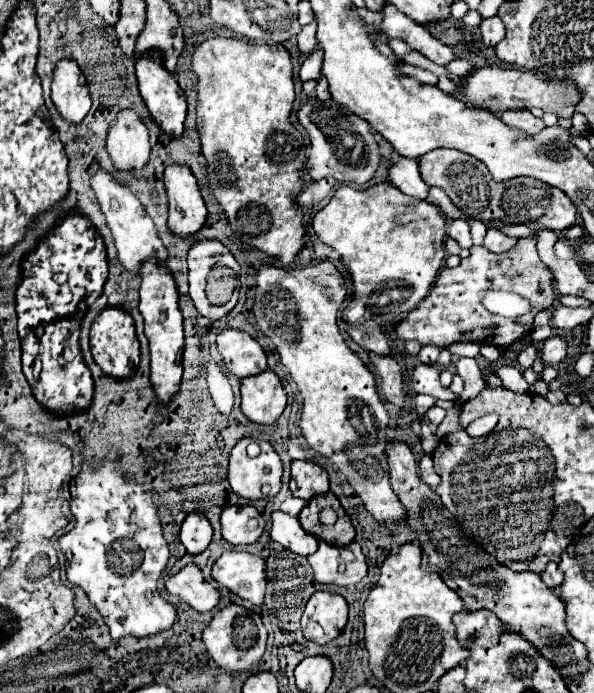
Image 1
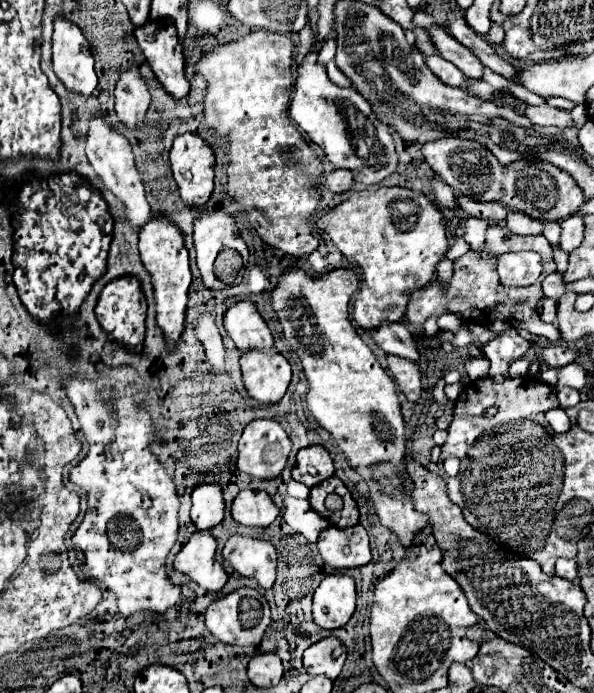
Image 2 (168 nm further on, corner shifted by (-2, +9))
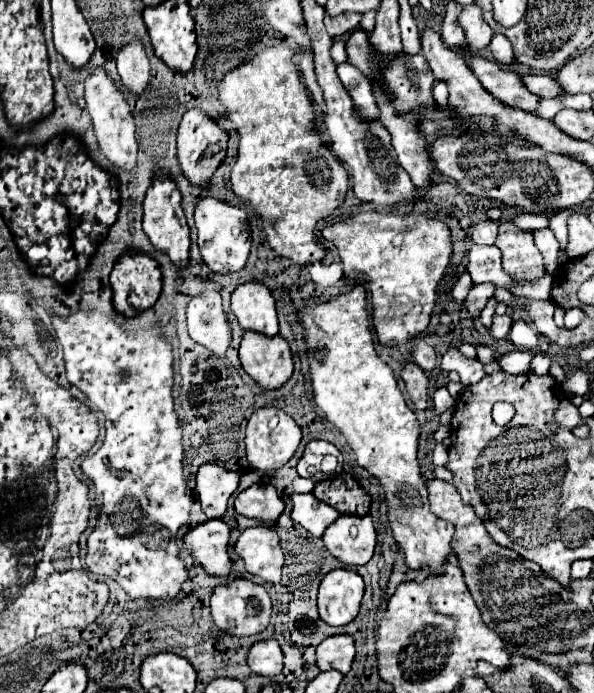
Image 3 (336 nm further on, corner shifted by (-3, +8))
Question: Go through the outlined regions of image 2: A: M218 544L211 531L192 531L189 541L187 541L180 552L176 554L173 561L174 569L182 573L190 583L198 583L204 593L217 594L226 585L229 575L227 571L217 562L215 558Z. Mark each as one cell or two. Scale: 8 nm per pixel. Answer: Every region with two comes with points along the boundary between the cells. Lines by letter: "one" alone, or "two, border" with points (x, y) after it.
A: one

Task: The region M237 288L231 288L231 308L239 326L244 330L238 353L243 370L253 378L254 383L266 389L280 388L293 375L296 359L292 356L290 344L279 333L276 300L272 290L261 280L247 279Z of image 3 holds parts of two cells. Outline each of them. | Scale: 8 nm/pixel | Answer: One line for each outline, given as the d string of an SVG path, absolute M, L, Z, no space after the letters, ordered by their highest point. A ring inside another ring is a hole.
M247 279L237 288L231 288L231 308L244 331L262 332L275 336L279 333L276 300L272 290L261 280Z
M244 331L242 339L239 358L243 370L254 383L273 389L290 380L296 359L292 356L290 344L281 334L266 336L262 332Z

